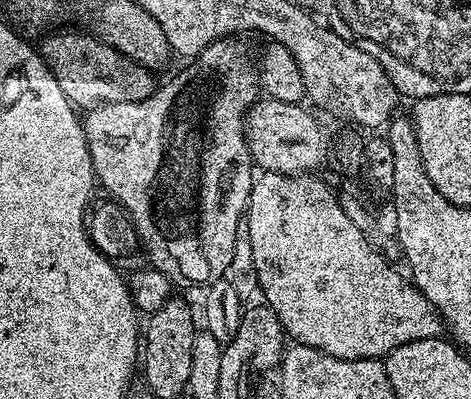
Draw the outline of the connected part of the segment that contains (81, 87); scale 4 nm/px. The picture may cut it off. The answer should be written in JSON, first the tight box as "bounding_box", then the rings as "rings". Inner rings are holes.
{"bounding_box":[38,30,154,106],"rings":[[[56,30],[51,34],[53,36],[48,36],[45,38],[41,44],[38,44],[38,51],[41,56],[43,56],[44,61],[46,62],[46,66],[50,71],[54,74],[54,78],[58,78],[58,86],[62,86],[62,94],[66,94],[66,98],[72,101],[73,105],[81,106],[80,104],[84,104],[83,106],[95,106],[97,104],[109,104],[109,102],[134,102],[135,100],[141,100],[142,98],[146,98],[147,96],[154,91],[154,83],[152,84],[152,76],[153,73],[149,71],[147,68],[143,68],[141,64],[136,64],[130,58],[126,58],[122,53],[118,50],[114,50],[109,44],[103,44],[101,40],[96,39],[95,36],[89,34],[84,30],[72,30],[76,32],[60,32],[64,30]]]}

